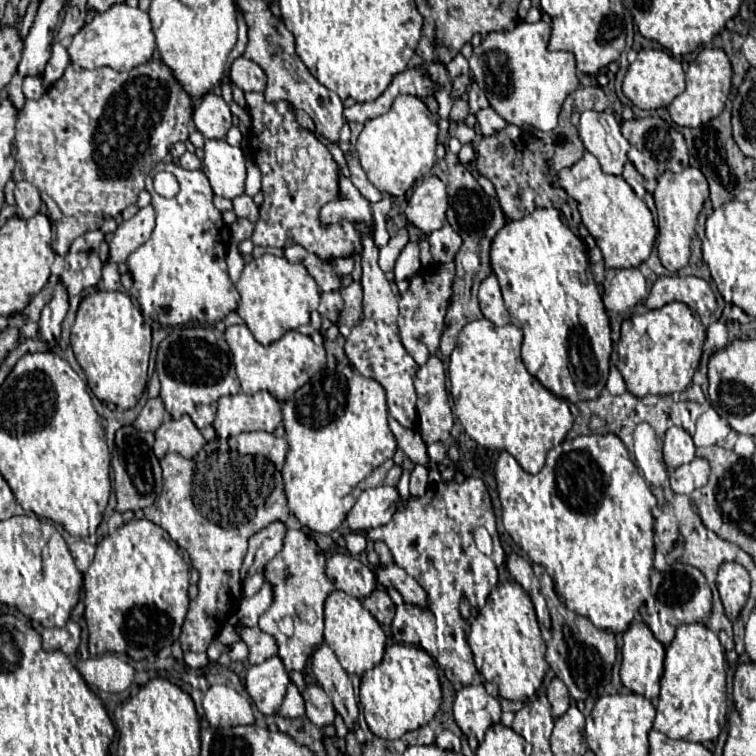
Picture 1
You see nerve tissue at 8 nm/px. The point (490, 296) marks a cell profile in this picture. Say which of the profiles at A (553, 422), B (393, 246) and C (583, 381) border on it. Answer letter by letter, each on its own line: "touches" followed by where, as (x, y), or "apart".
A: touches (494, 323)
B: apart
C: touches (502, 296)

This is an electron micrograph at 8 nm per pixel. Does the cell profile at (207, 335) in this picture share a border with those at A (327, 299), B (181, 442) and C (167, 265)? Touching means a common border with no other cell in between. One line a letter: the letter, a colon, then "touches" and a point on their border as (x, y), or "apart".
A: apart
B: touches (190, 419)
C: touches (194, 324)

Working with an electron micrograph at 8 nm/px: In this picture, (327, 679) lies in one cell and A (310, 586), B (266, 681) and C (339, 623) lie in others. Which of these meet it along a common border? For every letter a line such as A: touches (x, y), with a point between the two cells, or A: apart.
A: touches (314, 650)
B: apart
C: touches (337, 658)

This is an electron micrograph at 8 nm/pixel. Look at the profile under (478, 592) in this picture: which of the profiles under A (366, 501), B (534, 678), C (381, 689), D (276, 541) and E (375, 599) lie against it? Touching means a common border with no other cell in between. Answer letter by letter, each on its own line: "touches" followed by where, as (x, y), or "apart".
A: touches (391, 518)
B: touches (488, 596)
C: touches (414, 645)
D: apart
E: touches (393, 617)

